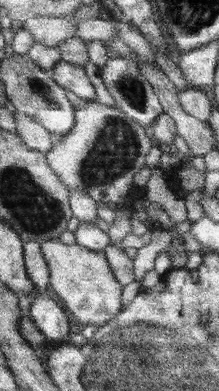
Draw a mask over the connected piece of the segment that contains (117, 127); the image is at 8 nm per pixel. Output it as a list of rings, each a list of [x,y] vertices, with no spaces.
[[[97,101],[84,102],[76,109],[76,125],[46,154],[51,169],[59,175],[69,191],[85,190],[97,202],[109,196],[111,206],[127,200],[133,174],[143,166],[143,158],[151,148],[139,123],[118,107]]]

